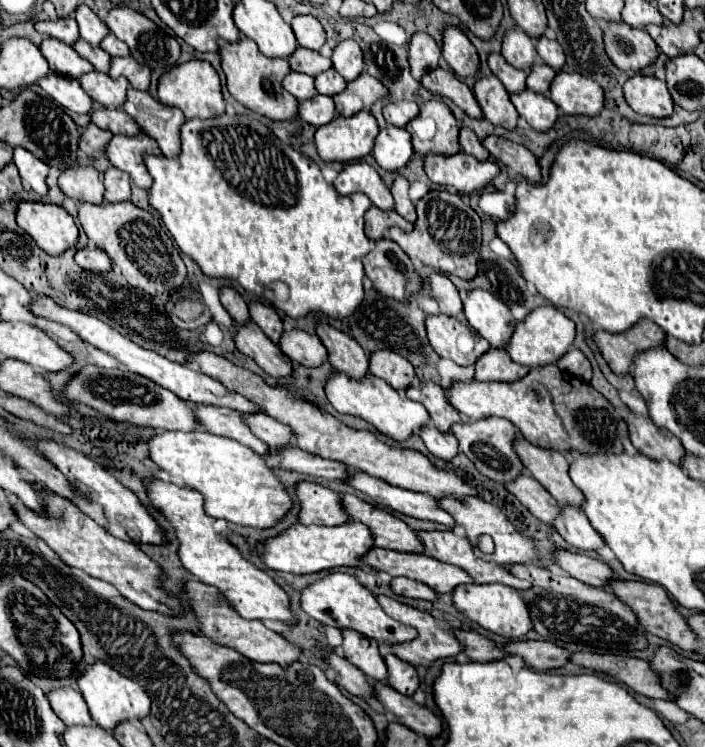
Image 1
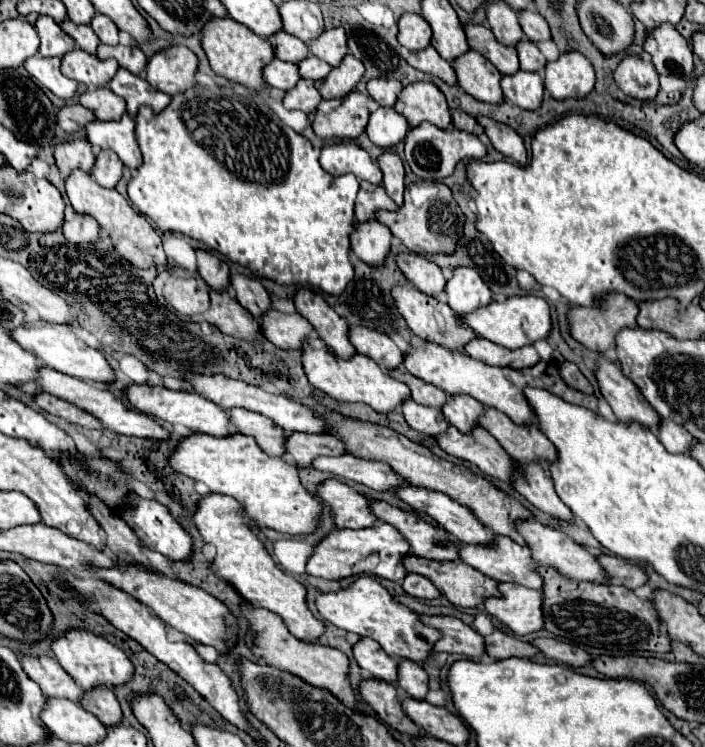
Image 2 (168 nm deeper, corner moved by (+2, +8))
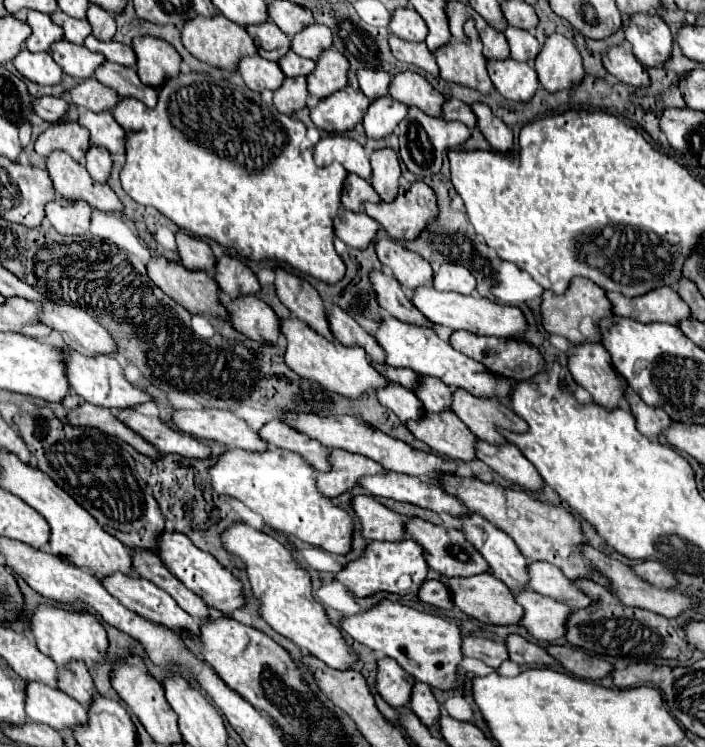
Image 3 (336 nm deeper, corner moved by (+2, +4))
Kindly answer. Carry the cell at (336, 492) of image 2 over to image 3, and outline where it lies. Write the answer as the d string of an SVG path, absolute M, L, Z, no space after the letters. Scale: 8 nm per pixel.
M354 496L350 500L352 510L356 512L362 536L366 540L400 540L404 538L404 518L388 510L372 496Z

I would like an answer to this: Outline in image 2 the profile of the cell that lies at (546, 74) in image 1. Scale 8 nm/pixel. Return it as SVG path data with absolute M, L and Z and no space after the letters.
M520 40L516 44L516 50L518 50L518 60L520 60L520 70L526 70L526 72L540 72L544 70L546 66L546 58L544 54L538 50L538 46L530 40Z

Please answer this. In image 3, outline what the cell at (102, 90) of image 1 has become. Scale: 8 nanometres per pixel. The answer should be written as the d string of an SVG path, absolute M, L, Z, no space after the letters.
M68 40L54 44L54 48L50 48L50 54L56 60L56 64L64 70L64 74L78 80L92 78L96 68L106 62L102 54L90 52L88 48L78 46L78 44L70 44Z

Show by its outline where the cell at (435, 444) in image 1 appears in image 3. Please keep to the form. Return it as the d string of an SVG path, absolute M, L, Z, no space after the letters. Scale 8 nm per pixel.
M390 384L390 388L382 388L382 392L376 392L376 396L400 418L402 424L408 424L410 420L420 420L424 414L424 404L420 402L420 398L400 384Z

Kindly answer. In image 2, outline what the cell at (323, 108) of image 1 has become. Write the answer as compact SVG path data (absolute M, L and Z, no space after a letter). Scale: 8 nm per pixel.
M300 78L298 84L286 92L282 104L286 110L302 110L306 114L314 114L316 106L322 102L322 96L314 88L314 82Z

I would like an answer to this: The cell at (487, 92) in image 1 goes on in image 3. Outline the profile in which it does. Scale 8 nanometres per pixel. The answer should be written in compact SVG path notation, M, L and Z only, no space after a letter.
M474 20L466 22L466 32L470 36L470 44L452 40L448 46L434 52L438 68L440 68L440 76L446 82L474 88L488 96L492 92L494 84L488 78L486 58L482 56L482 42L478 40Z

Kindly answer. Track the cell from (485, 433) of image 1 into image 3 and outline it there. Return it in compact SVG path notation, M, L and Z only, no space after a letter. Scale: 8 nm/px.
M420 376L422 380L422 388L418 388L416 396L424 402L426 412L444 412L444 410L452 410L452 390L442 384L440 380L430 380Z

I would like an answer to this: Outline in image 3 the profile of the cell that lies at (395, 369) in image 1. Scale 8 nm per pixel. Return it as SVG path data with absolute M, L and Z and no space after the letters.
M332 306L328 310L328 322L330 322L330 330L338 342L342 342L344 346L364 348L372 362L378 362L378 364L386 362L386 354L384 354L382 346L374 340L374 336L366 334L366 330L352 316L342 312L338 306Z

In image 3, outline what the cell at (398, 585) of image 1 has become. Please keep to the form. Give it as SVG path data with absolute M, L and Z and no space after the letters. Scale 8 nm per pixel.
M424 580L424 584L418 590L418 598L426 604L432 604L436 608L452 608L452 598L448 588L438 580Z

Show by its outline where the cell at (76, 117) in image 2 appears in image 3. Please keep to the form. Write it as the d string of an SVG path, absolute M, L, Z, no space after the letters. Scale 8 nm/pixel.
M44 96L44 98L36 98L34 100L34 110L40 118L44 118L50 124L58 124L66 114L68 114L70 104L62 98L52 98L52 96Z

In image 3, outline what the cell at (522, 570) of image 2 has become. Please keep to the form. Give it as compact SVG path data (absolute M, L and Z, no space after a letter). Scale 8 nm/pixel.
M528 562L526 566L528 572L528 584L526 588L554 598L562 604L568 604L570 608L586 608L590 604L590 598L584 592L578 592L574 588L572 580L568 580L558 568L554 568L548 562Z

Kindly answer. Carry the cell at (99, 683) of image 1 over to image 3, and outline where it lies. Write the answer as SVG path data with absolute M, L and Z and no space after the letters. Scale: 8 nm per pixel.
M38 606L32 616L32 634L36 638L36 644L40 652L50 656L58 670L64 670L70 666L72 660L82 660L88 666L96 666L108 660L108 636L102 624L86 614L84 610L64 610L56 606Z

